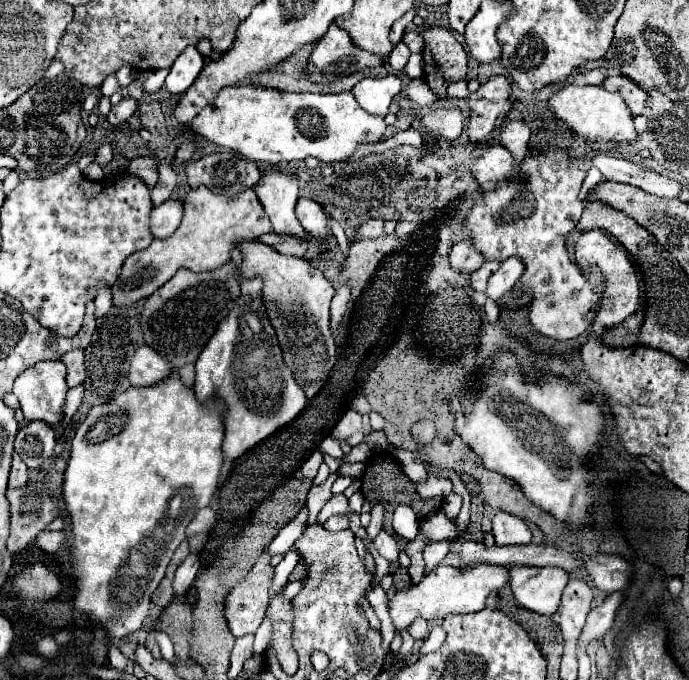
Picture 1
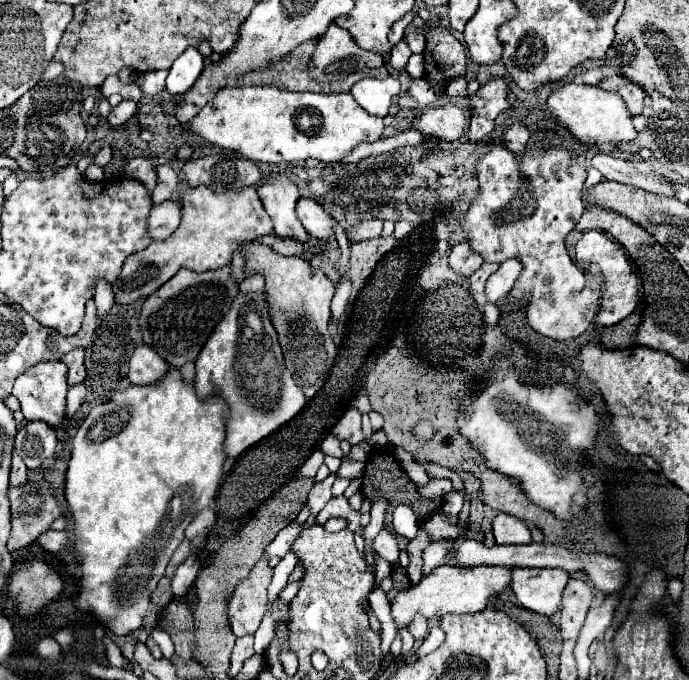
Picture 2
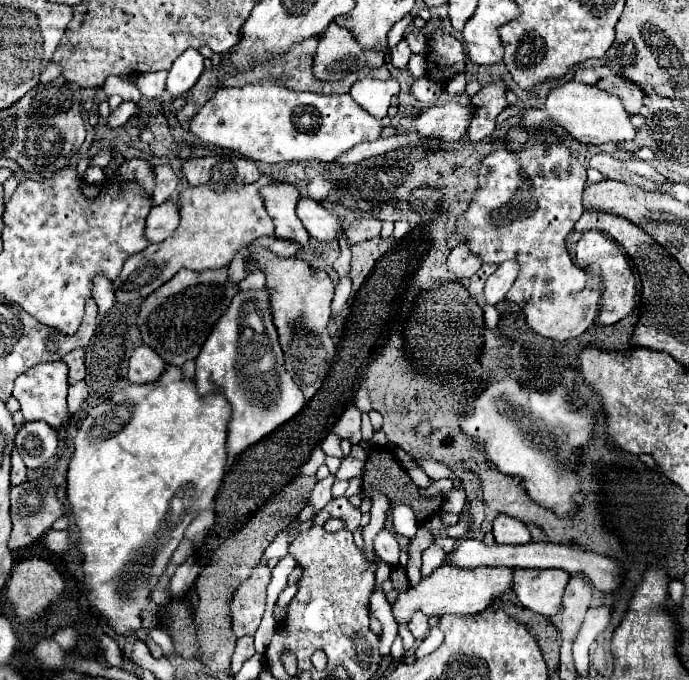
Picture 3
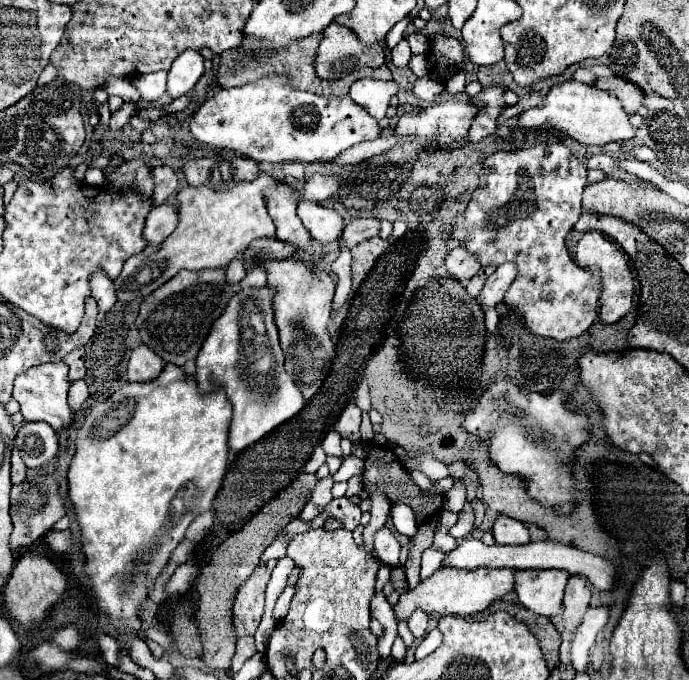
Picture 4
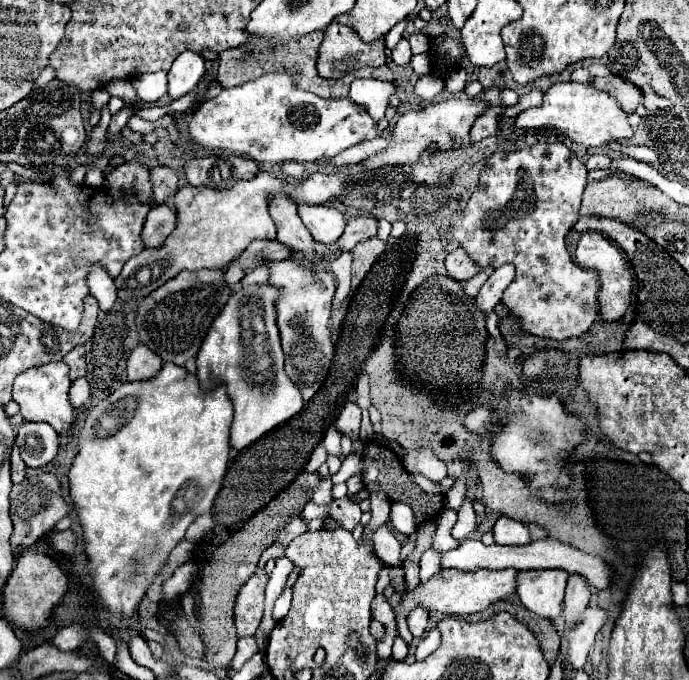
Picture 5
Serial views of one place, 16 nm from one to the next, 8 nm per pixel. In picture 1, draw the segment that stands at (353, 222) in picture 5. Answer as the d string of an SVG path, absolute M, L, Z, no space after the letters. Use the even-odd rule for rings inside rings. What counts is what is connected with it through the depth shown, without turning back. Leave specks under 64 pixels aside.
M366 220L354 228L354 240L366 240L366 238L378 238L384 232L384 220Z

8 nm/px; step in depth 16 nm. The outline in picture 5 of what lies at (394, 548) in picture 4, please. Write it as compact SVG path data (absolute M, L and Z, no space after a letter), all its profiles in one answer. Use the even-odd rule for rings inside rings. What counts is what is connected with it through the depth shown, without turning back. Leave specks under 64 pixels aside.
M384 524L380 528L374 530L373 536L373 547L376 556L386 564L386 566L400 566L400 542L396 540L396 536L390 532L390 528Z

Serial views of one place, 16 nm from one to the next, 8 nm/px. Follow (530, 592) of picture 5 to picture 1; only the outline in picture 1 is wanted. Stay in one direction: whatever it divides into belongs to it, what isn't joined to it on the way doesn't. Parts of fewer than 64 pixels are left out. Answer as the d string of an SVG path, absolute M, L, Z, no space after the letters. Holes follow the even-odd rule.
M510 568L510 588L516 600L538 614L552 616L560 608L568 572L560 568Z

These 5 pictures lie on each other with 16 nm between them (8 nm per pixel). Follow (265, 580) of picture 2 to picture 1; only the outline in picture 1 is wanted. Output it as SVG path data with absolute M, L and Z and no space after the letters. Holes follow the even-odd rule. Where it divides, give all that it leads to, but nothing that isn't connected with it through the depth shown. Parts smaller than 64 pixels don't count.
M264 552L250 576L234 586L226 600L228 628L234 636L254 634L268 608L268 586L272 582L274 568L270 566L270 556Z

